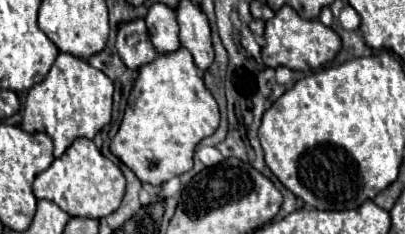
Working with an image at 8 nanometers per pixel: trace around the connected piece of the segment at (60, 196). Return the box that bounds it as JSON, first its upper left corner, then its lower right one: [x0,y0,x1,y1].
[33,138,125,218]

